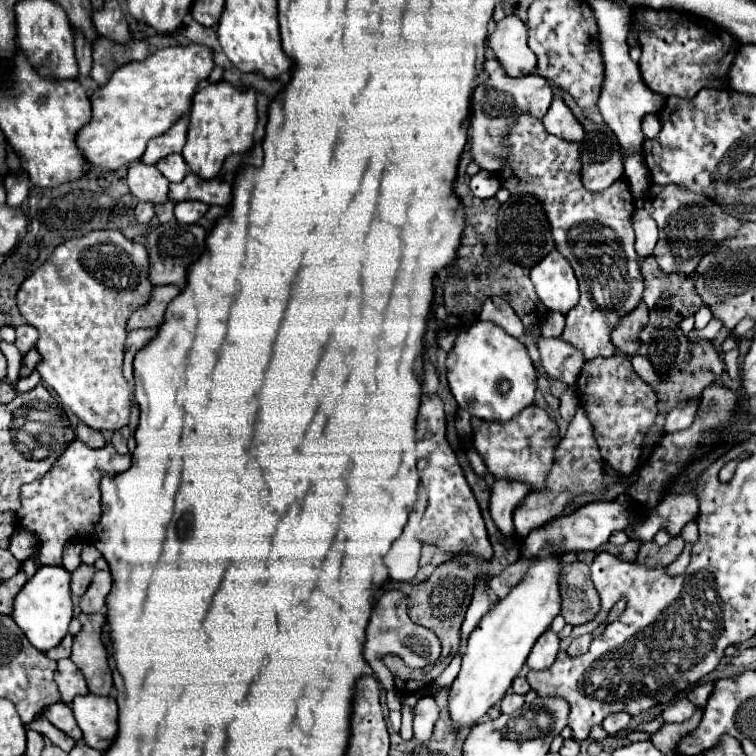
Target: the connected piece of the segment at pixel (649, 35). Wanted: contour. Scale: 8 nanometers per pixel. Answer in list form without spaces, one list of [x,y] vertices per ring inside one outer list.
[[[637,9],[633,13],[633,23],[639,27],[639,43],[641,43],[641,59],[639,69],[645,85],[659,95],[677,95],[677,97],[695,97],[695,93],[703,87],[717,89],[739,51],[739,39],[733,39],[729,31],[715,23],[699,23],[695,15],[683,11],[653,11],[653,9]]]

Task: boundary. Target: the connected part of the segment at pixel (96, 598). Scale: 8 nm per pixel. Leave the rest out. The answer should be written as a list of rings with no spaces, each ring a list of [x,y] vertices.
[[[97,571],[91,585],[79,599],[79,607],[83,613],[99,613],[105,605],[105,597],[111,589],[111,573],[109,571]]]

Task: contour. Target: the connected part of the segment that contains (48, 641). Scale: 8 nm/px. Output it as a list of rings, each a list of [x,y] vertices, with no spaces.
[[[39,567],[39,571],[23,585],[13,601],[11,619],[19,625],[25,637],[39,651],[49,651],[61,643],[69,629],[69,621],[73,617],[73,601],[71,601],[71,575],[63,567]]]

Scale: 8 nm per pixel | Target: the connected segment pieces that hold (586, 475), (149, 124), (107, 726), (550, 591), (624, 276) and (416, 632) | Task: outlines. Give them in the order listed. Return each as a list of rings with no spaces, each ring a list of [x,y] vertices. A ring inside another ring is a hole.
[[[579,405],[573,421],[569,423],[566,435],[561,439],[561,443],[557,445],[555,465],[549,473],[549,481],[547,481],[545,491],[529,493],[517,505],[517,509],[513,513],[517,535],[527,537],[527,533],[531,529],[559,517],[573,503],[573,499],[577,495],[583,495],[583,493],[603,495],[603,493],[607,493],[607,485],[605,485],[605,467],[603,467],[603,461],[601,461],[601,453],[597,449],[597,441],[593,437],[593,427],[589,425],[589,419],[585,417],[583,405]]]
[[[187,45],[187,47],[169,47],[169,49],[159,49],[157,53],[149,55],[143,61],[133,61],[127,65],[121,65],[119,69],[113,71],[109,81],[99,87],[91,95],[91,121],[81,127],[75,135],[75,145],[79,147],[83,159],[91,167],[103,167],[103,169],[119,169],[129,165],[131,161],[139,159],[145,151],[145,145],[149,139],[165,133],[171,123],[177,117],[183,117],[189,107],[191,107],[191,95],[197,89],[197,83],[201,79],[207,79],[207,75],[213,69],[213,57],[211,51],[203,45]]]
[[[95,693],[77,695],[71,703],[75,721],[89,747],[105,751],[117,733],[117,703]]]
[[[543,549],[525,579],[515,585],[511,593],[501,599],[473,629],[463,653],[461,671],[449,687],[449,717],[455,729],[475,725],[497,701],[503,699],[505,691],[521,671],[533,643],[551,625],[553,617],[559,615],[561,597],[557,577],[559,555],[553,549]]]
[[[521,115],[509,133],[509,159],[499,171],[499,179],[511,193],[531,193],[543,203],[557,251],[571,263],[579,281],[581,299],[565,315],[561,337],[579,349],[585,361],[611,357],[617,351],[611,341],[611,331],[643,297],[643,277],[633,249],[631,215],[635,205],[629,185],[617,179],[601,193],[583,189],[579,181],[579,143],[561,141],[545,133],[543,123],[529,115]]]
[[[399,589],[387,591],[387,593],[379,599],[379,603],[377,603],[373,615],[371,615],[371,621],[369,621],[369,625],[367,625],[367,641],[365,641],[365,649],[363,649],[365,661],[371,665],[374,677],[383,683],[383,689],[389,691],[389,689],[395,688],[395,678],[390,674],[390,671],[385,665],[381,663],[381,659],[383,659],[385,655],[395,653],[395,655],[399,655],[409,667],[413,667],[413,669],[423,669],[423,667],[433,665],[433,663],[437,661],[439,651],[441,651],[441,649],[439,649],[437,637],[435,637],[433,633],[429,633],[429,629],[425,629],[425,627],[421,627],[421,625],[417,625],[417,623],[413,623],[413,621],[409,619],[409,601],[407,601],[405,593],[399,591]]]

